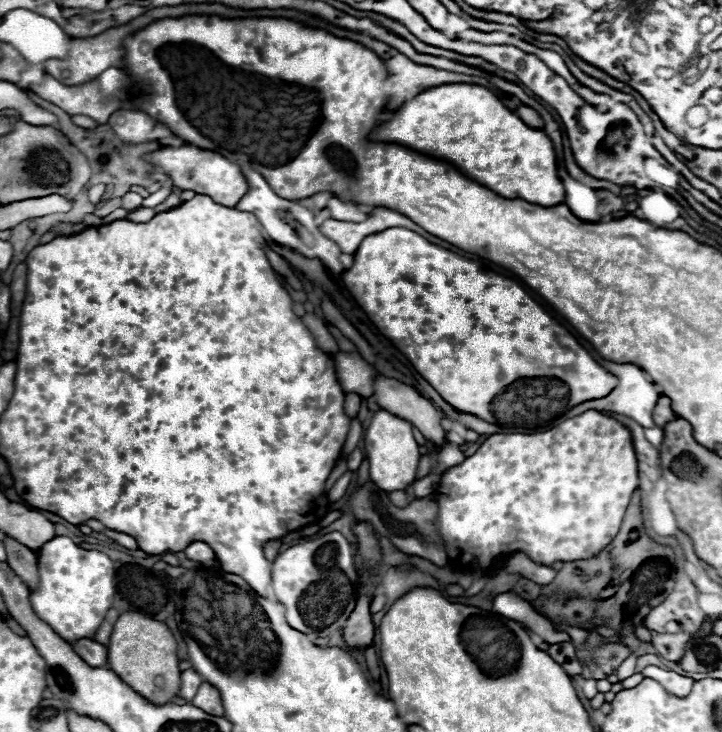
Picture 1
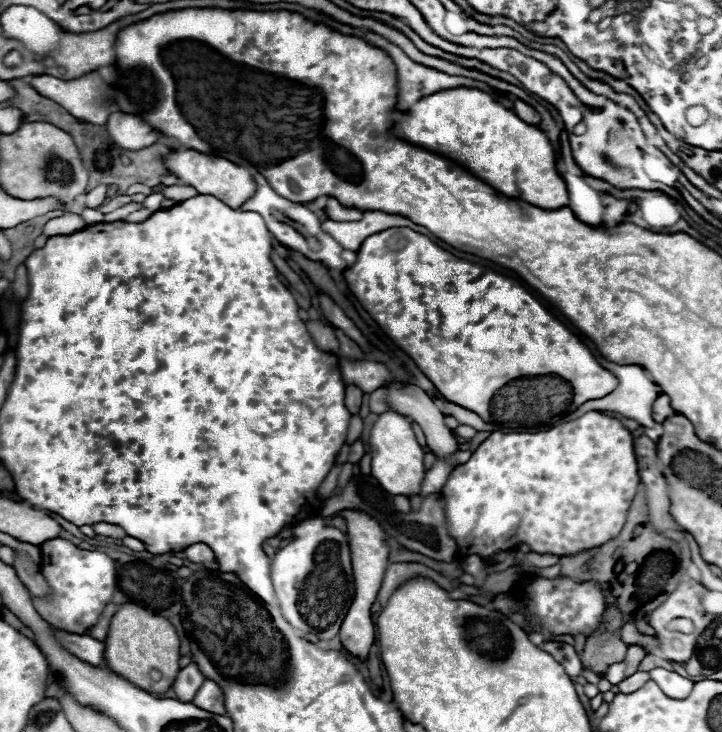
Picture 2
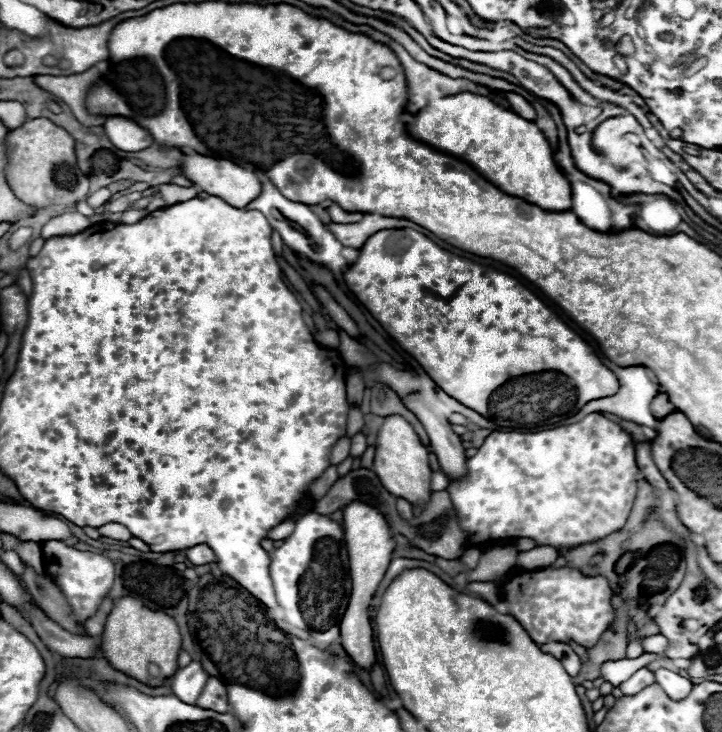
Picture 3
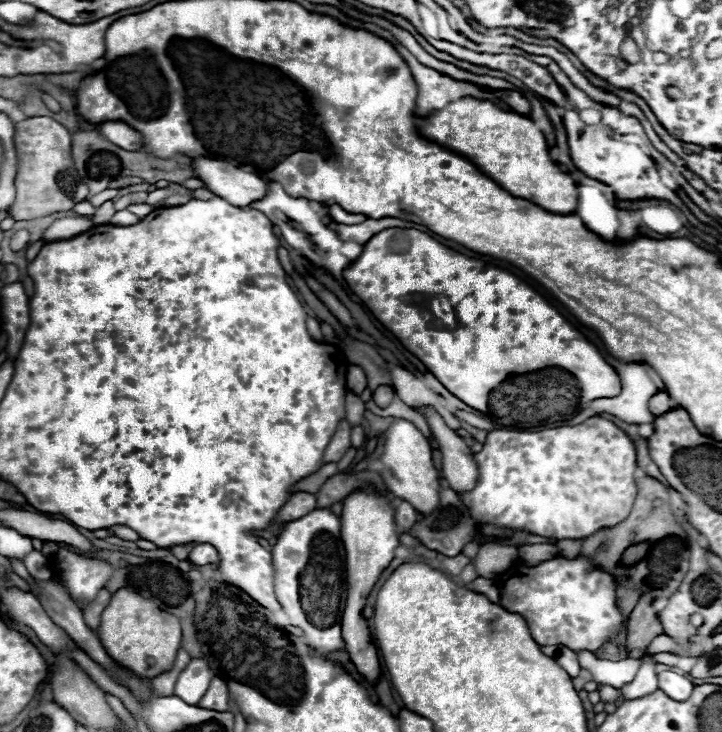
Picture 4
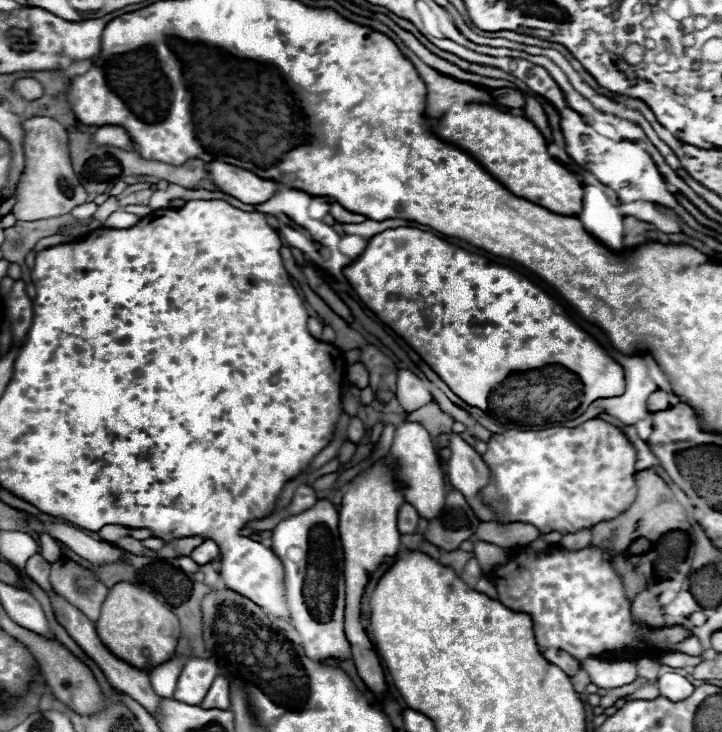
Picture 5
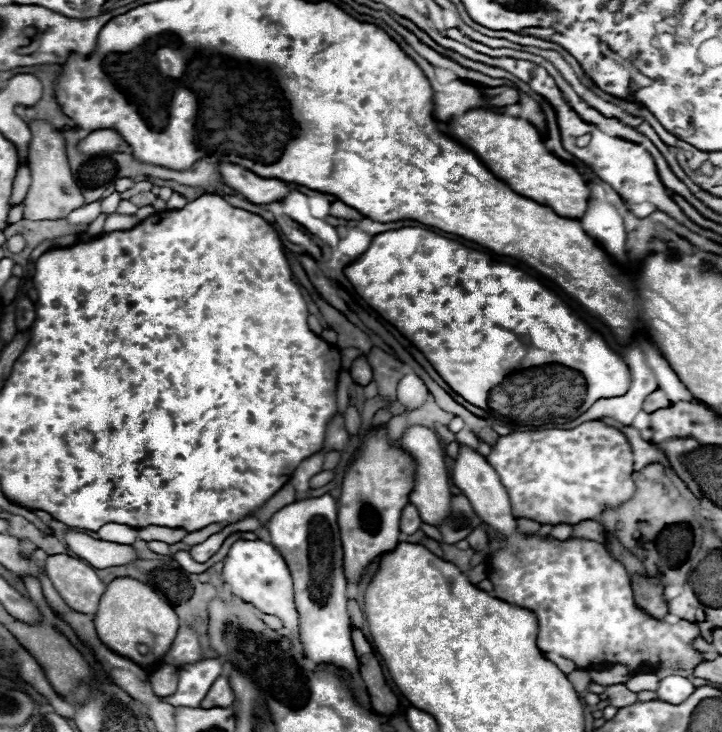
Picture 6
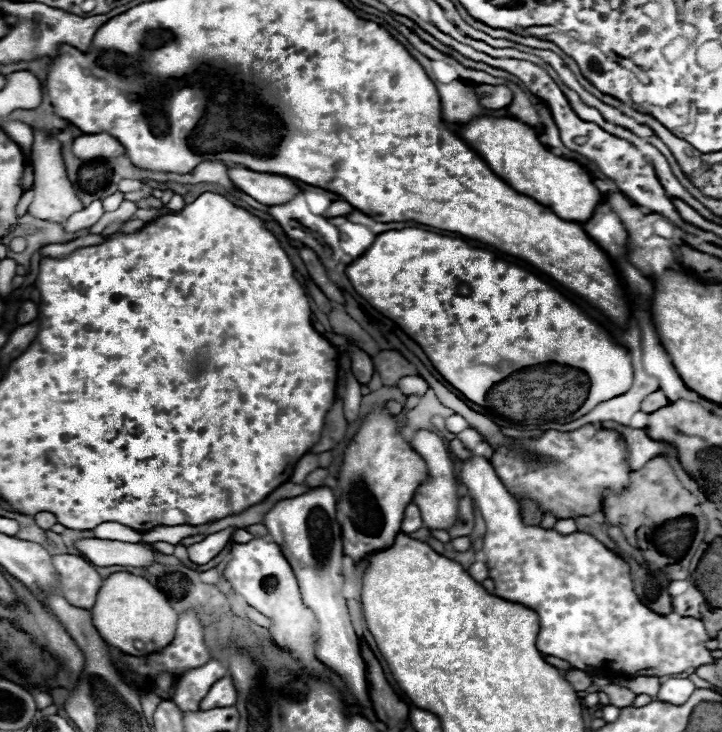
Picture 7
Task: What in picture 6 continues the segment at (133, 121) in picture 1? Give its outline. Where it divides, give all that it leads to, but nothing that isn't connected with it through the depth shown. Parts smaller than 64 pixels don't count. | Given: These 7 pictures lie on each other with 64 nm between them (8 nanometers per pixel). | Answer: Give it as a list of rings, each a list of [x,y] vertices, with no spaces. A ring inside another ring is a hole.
[[[94,130],[86,138],[78,142],[78,152],[86,156],[94,156],[100,152],[130,152],[130,146],[122,140],[122,136],[114,130]]]

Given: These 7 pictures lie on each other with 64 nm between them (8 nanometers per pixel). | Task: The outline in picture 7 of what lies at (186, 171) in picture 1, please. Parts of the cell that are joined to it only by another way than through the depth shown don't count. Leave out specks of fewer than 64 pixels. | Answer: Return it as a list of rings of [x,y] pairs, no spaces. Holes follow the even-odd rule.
[[[230,168],[228,174],[230,174],[230,180],[236,184],[236,188],[240,188],[254,200],[268,204],[268,206],[286,204],[296,194],[302,192],[292,178],[280,176],[280,174],[254,172],[246,168]]]

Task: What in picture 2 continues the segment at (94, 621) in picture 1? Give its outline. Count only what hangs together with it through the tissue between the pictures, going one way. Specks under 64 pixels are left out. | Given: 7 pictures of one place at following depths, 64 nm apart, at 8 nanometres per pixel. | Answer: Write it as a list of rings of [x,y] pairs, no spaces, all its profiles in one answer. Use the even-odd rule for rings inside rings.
[[[64,538],[46,540],[42,546],[42,562],[40,572],[50,582],[50,588],[54,590],[50,600],[32,598],[32,604],[36,612],[48,622],[58,626],[60,630],[72,632],[72,634],[84,634],[100,616],[104,606],[110,602],[116,586],[116,568],[114,560],[106,556],[104,552],[90,552],[80,550],[72,542]]]

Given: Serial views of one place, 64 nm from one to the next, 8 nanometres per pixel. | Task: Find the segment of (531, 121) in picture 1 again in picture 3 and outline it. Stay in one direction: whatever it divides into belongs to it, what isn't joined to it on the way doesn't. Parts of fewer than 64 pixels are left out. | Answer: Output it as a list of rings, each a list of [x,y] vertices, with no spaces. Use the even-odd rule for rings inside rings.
[[[504,92],[504,98],[510,102],[512,110],[514,110],[516,114],[520,114],[522,118],[526,118],[526,120],[534,120],[534,118],[536,118],[534,108],[532,108],[530,102],[524,100],[520,94],[516,94],[516,92]]]

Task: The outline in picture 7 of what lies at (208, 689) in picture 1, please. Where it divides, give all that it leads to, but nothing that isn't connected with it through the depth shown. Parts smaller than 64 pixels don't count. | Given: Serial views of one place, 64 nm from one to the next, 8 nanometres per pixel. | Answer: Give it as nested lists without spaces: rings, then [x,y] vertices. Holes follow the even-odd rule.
[[[230,676],[220,678],[200,702],[200,710],[212,710],[214,706],[234,706],[238,694]]]

